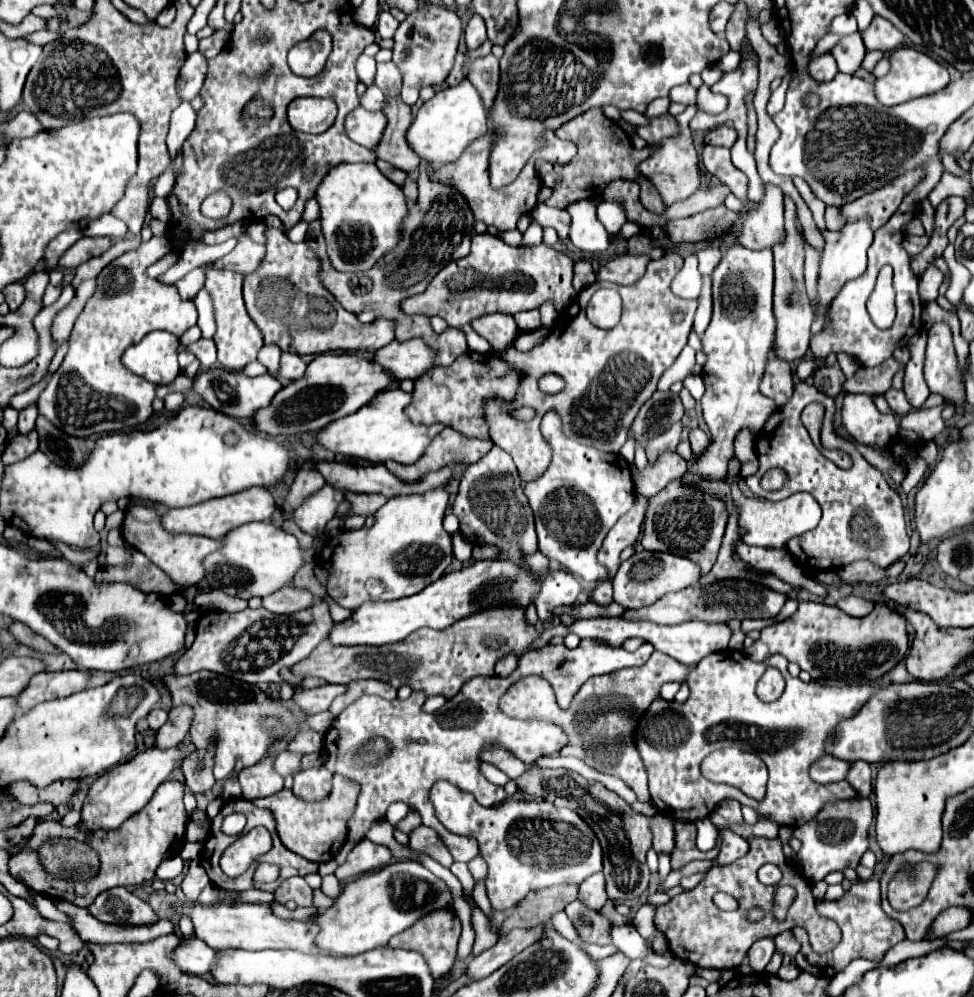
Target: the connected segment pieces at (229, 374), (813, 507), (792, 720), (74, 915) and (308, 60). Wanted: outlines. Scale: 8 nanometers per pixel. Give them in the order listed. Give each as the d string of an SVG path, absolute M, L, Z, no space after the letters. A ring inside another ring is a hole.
M211 367L207 371L201 371L199 375L195 375L193 379L187 375L179 375L175 381L171 381L165 387L157 387L157 397L165 397L173 391L195 391L201 395L203 401L207 401L213 409L217 409L219 413L225 413L229 417L237 417L237 419L251 419L255 409L269 405L271 397L281 389L281 381L271 377L269 373L259 375L259 377L247 377L243 371L227 371L223 367Z
M735 481L731 485L731 497L733 497L733 503L737 505L737 523L739 523L741 539L747 545L787 551L785 545L787 545L787 541L791 537L813 529L819 523L819 519L821 519L819 503L815 503L809 493L795 493L795 495L783 499L783 501L775 501L773 503L773 501L767 501L767 499L745 497L739 491L738 481Z
M725 649L719 653L711 653L703 661L699 661L697 669L689 675L689 687L691 687L691 695L685 703L657 699L649 705L651 709L647 709L647 713L643 713L641 721L637 721L637 727L635 727L635 747L637 747L639 757L649 773L649 793L651 793L653 805L657 807L659 813L669 815L675 821L681 821L681 819L683 821L699 821L699 819L709 817L723 799L735 799L741 805L751 807L755 813L771 817L777 825L795 829L795 827L811 821L811 817L815 817L815 813L819 813L819 809L827 801L849 799L855 795L855 789L847 781L829 783L829 785L813 783L809 777L809 767L811 767L811 761L825 755L825 741L831 737L835 725L847 717L853 717L857 713L857 709L863 707L863 703L873 695L875 689L871 687L871 682L867 679L860 679L856 682L837 680L826 683L817 681L803 683L799 677L789 675L787 659L781 655L771 655L765 661L757 663L757 661L751 661L749 657L745 657L745 653L741 653L741 651ZM767 667L779 669L785 679L783 695L771 703L763 703L755 695L755 685ZM733 745L739 749L751 751L767 765L769 781L767 781L767 793L765 793L763 801L755 801L731 785L719 785L719 783L707 781L701 775L699 765L711 751L723 749L723 747L733 747Z
M55 901L57 909L69 917L69 925L85 943L143 943L159 935L173 933L173 923L161 919L155 925L131 927L131 925L107 925L97 921L89 909L71 905L69 901Z
M315 33L311 39L295 45L289 51L289 67L295 75L315 77L323 71L325 61L331 53L331 35L329 33Z

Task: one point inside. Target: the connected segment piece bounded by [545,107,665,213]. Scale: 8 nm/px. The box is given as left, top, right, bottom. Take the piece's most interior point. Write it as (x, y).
(605, 153)

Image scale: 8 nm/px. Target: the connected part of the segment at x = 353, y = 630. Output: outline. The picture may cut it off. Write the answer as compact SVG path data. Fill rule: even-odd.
M477 561L467 569L443 575L439 581L427 585L419 595L395 599L395 601L367 601L359 609L351 613L349 619L341 623L333 623L327 639L333 645L389 645L395 641L403 641L409 633L431 627L445 629L455 621L469 617L479 609L487 609L497 603L513 603L527 607L531 599L539 593L539 581L533 581L533 575L527 565L515 565L507 561Z

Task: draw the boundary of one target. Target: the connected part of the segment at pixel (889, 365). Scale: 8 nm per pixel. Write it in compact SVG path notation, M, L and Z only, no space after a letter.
M889 357L885 365L861 367L851 379L845 381L843 391L845 393L867 393L875 397L879 393L885 393L891 387L891 379L899 369L903 369L903 365L895 361L893 357Z

